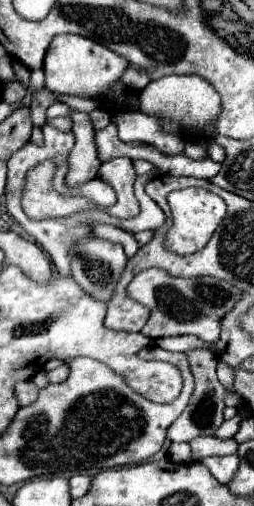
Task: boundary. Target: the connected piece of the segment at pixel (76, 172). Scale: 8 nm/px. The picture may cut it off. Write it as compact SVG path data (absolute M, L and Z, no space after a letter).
M55 102L47 108L47 116L71 116L73 118L75 146L69 154L67 184L77 186L89 178L95 178L101 162L99 162L99 154L95 146L95 130L93 130L89 114L77 112L63 102Z

